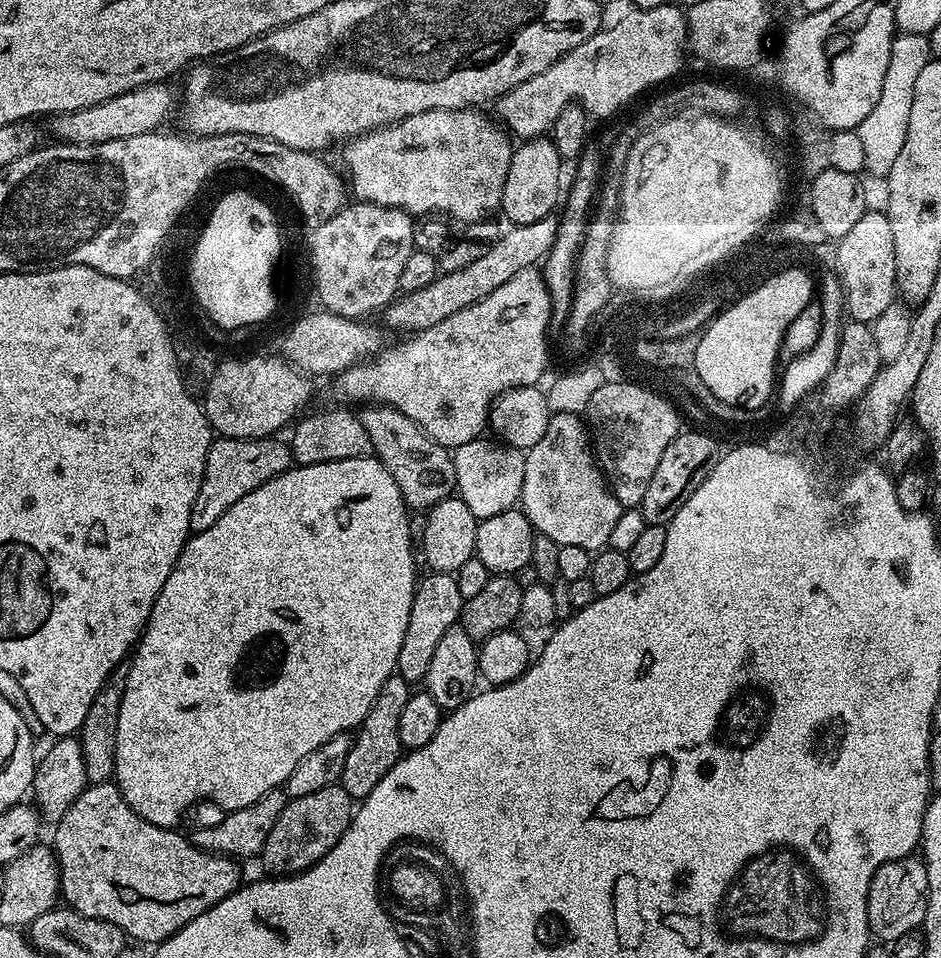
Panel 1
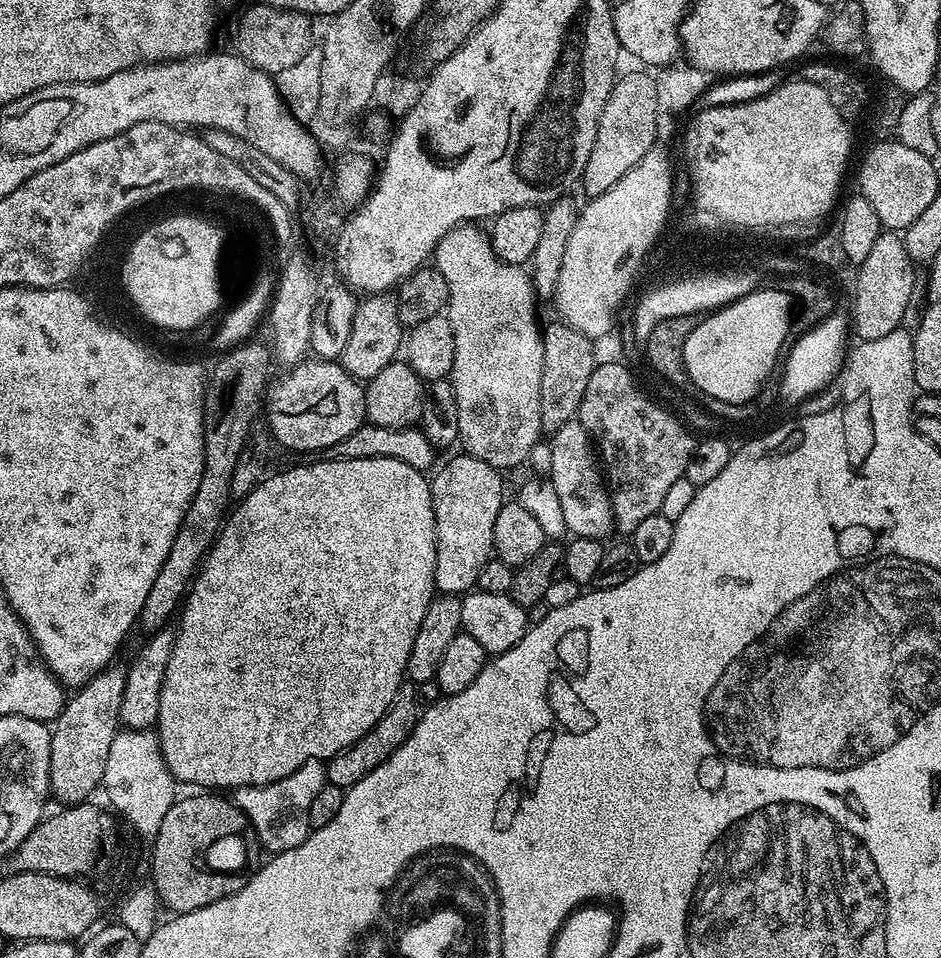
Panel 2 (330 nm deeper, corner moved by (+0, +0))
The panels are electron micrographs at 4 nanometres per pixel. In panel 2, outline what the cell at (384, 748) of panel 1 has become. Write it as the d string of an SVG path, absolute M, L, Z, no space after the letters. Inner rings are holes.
M411 682L401 684L400 689L396 691L395 698L392 699L392 705L386 710L386 714L382 714L382 718L378 718L378 722L374 722L374 726L370 726L370 730L366 730L366 734L362 734L362 738L358 738L358 742L346 746L346 750L342 750L328 759L326 762L327 783L347 790L358 782L362 782L362 778L366 778L366 774L370 774L370 770L382 766L382 762L386 762L390 758L390 754L394 754L394 750L398 750L398 746L402 746L402 742L406 742L406 738L410 738L414 726L420 720L421 711L422 705L418 699L417 685Z

